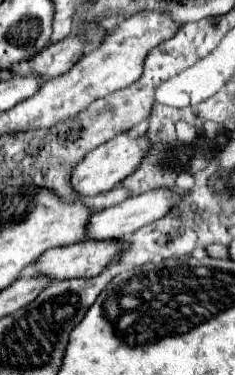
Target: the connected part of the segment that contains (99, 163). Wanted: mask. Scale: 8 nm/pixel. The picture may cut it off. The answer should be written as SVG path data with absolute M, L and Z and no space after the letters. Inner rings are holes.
M120 133L114 139L110 139L108 143L96 147L94 151L90 151L72 171L72 185L76 191L80 191L82 195L96 195L102 191L110 191L112 187L116 187L118 183L122 183L128 175L132 175L142 159L148 155L152 147L152 141L146 135L128 135L128 133Z

